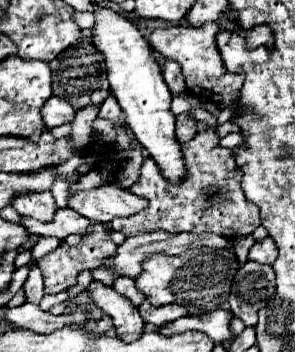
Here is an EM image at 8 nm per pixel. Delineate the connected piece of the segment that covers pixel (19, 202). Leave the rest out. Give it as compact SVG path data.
M49 190L45 192L31 192L31 194L17 194L11 200L11 206L21 214L29 218L37 218L43 222L49 222L55 214L55 200Z

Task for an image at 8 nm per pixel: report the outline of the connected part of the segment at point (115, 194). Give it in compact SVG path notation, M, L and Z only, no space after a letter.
M111 184L81 190L69 198L69 208L93 222L111 222L117 216L133 216L147 206L147 200Z

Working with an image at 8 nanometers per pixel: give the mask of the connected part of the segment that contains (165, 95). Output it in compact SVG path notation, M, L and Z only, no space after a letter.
M97 6L95 28L91 42L105 56L107 76L111 92L115 94L127 126L133 130L139 144L149 152L149 156L159 166L159 172L167 182L179 184L187 176L187 168L181 154L181 144L175 136L175 116L171 112L171 92L163 80L161 66L157 64L147 40L141 36L137 26L109 8Z

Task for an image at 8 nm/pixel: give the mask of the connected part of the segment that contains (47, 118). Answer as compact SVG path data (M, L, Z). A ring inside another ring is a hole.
M51 96L43 108L41 108L41 118L43 118L43 124L47 128L55 128L55 126L61 126L61 124L67 124L71 122L75 116L75 110L71 104L67 104L65 100L57 98L57 96Z

